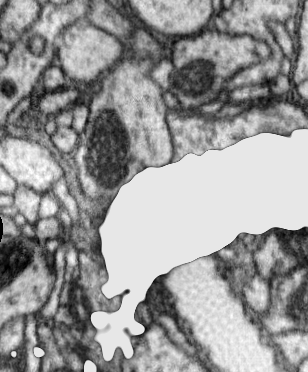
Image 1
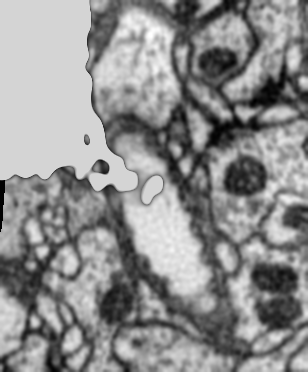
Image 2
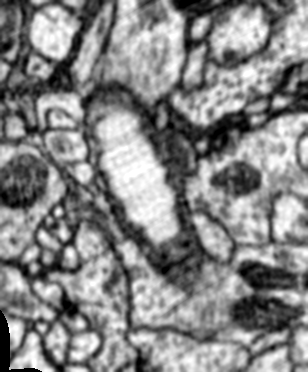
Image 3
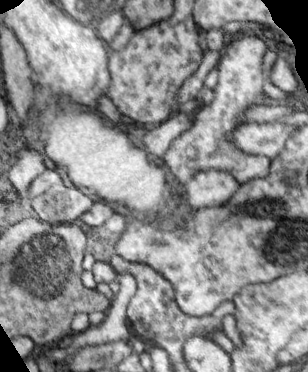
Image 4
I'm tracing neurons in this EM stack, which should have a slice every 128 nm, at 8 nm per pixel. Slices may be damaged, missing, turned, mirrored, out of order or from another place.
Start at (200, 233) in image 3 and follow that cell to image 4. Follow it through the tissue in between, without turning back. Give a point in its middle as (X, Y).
(208, 187)

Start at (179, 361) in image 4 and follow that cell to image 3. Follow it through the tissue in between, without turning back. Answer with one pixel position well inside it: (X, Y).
(99, 291)

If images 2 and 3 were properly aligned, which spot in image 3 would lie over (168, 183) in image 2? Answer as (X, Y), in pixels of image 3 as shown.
(163, 181)

